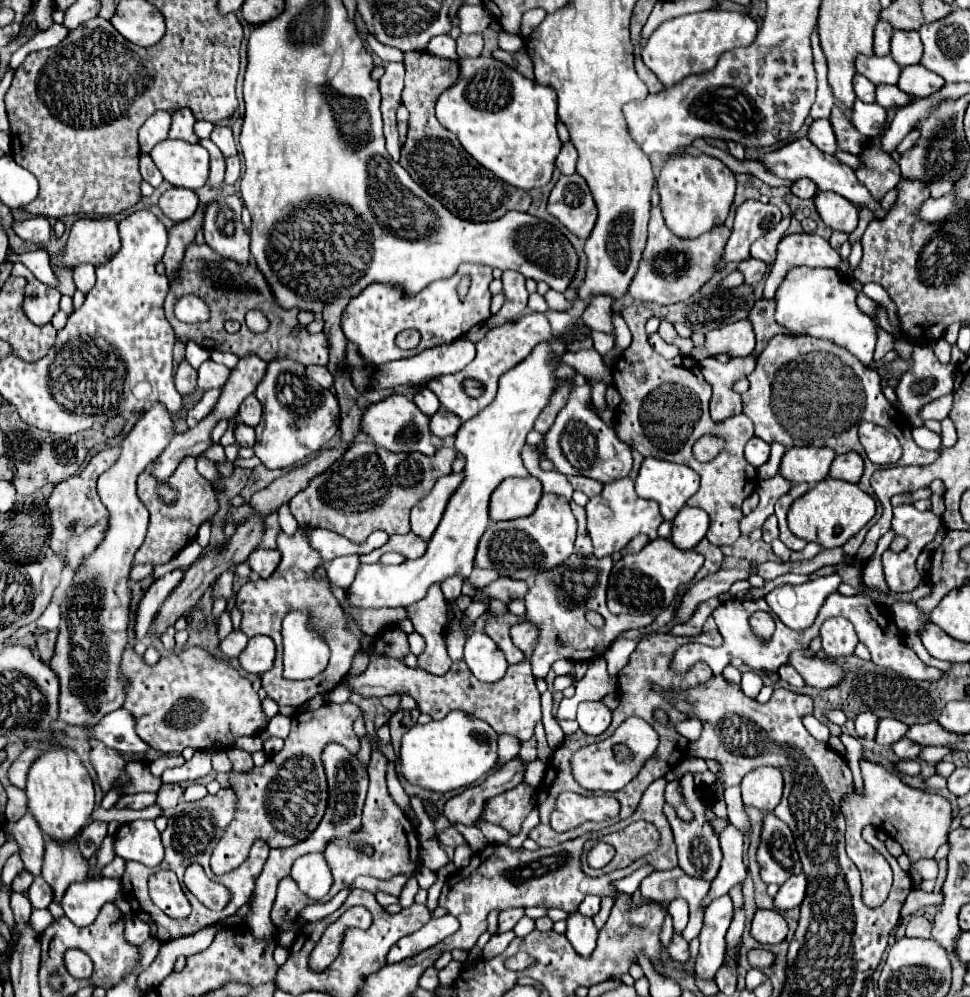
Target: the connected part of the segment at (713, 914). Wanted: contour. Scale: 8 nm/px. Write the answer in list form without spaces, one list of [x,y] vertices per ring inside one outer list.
[[[725,894],[715,898],[703,914],[703,928],[699,932],[699,956],[695,972],[703,980],[711,980],[725,958],[725,934],[733,918],[733,902]]]

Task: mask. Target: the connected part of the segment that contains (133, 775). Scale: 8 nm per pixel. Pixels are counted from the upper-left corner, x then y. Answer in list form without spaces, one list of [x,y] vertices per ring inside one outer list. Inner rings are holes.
[[[129,762],[127,766],[129,782],[125,786],[117,786],[115,790],[121,790],[125,794],[137,794],[137,792],[157,792],[161,788],[161,778],[153,776],[149,772],[147,762]]]

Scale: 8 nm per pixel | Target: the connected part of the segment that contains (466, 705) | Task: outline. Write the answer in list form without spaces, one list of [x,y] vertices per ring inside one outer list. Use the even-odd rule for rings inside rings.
[[[371,636],[363,638],[363,650],[369,654],[369,660],[371,660],[369,668],[357,678],[347,676],[347,684],[353,692],[363,694],[365,698],[371,698],[371,696],[381,698],[387,694],[409,694],[417,700],[419,710],[425,714],[431,714],[433,720],[441,720],[453,710],[463,710],[467,714],[473,714],[475,718],[487,722],[495,732],[513,734],[521,742],[529,740],[533,736],[533,728],[535,728],[537,720],[541,720],[539,690],[535,688],[533,672],[527,666],[529,662],[509,666],[505,678],[495,684],[483,684],[473,676],[473,672],[467,668],[467,664],[463,660],[453,662],[453,666],[447,674],[433,676],[433,674],[425,674],[425,670],[407,668],[405,664],[401,664],[395,658],[377,656],[373,650]]]

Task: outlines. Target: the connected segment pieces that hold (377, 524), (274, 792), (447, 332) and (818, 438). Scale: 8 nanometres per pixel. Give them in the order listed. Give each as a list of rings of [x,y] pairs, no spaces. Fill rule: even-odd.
[[[353,444],[343,458],[339,458],[327,472],[313,478],[311,484],[301,490],[289,504],[291,513],[299,524],[311,524],[319,528],[327,528],[337,532],[339,536],[345,536],[353,542],[365,542],[369,534],[375,530],[383,530],[387,534],[407,534],[409,528],[409,512],[411,508],[423,500],[433,484],[451,472],[451,462],[455,460],[453,448],[439,448],[435,456],[425,456],[421,452],[403,452],[395,454],[385,448],[379,448],[375,444]]]
[[[325,704],[317,710],[299,712],[293,716],[291,734],[285,738],[285,746],[277,754],[273,754],[261,768],[245,774],[229,774],[229,786],[237,796],[237,812],[211,856],[211,868],[217,876],[235,870],[247,858],[249,846],[257,838],[265,840],[269,848],[287,848],[313,834],[325,814],[325,772],[319,760],[321,750],[325,744],[337,742],[357,754],[359,738],[353,732],[357,716],[363,716],[363,712],[355,704]]]
[[[461,264],[451,278],[437,280],[413,296],[405,294],[405,290],[401,286],[373,282],[347,304],[347,308],[343,312],[343,320],[341,320],[343,332],[345,332],[347,340],[351,340],[359,346],[361,356],[375,366],[415,356],[419,350],[427,350],[429,346],[453,342],[453,340],[461,338],[463,334],[467,334],[473,326],[485,322],[491,316],[489,314],[489,304],[491,304],[489,282],[491,280],[493,280],[491,266]],[[463,274],[471,276],[471,288],[469,288],[469,294],[461,300],[457,296],[457,284]],[[407,328],[419,330],[421,342],[413,350],[399,350],[395,346],[395,336]]]
[[[779,334],[773,340],[769,340],[765,350],[759,354],[757,368],[747,376],[747,380],[749,380],[749,390],[745,394],[741,394],[743,414],[753,420],[757,438],[765,440],[767,444],[779,442],[785,448],[793,448],[793,446],[829,446],[837,454],[859,452],[859,456],[865,462],[865,468],[867,468],[867,482],[859,482],[859,488],[865,490],[869,496],[873,496],[869,478],[877,470],[877,466],[865,456],[865,450],[859,442],[857,428],[859,428],[861,422],[869,420],[869,422],[875,422],[879,426],[885,426],[887,430],[893,430],[893,434],[901,440],[903,456],[899,458],[899,462],[895,462],[895,466],[925,466],[925,464],[935,462],[935,458],[939,456],[937,452],[923,450],[913,442],[909,420],[901,414],[897,416],[893,406],[883,396],[881,378],[879,378],[877,370],[865,368],[851,352],[847,352],[845,348],[833,344],[831,340],[813,338],[813,336],[781,336]]]

